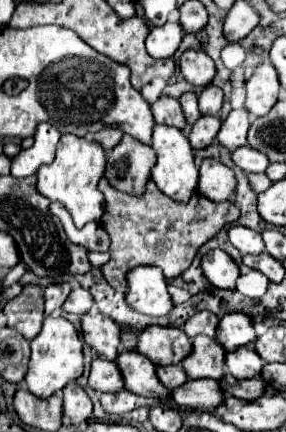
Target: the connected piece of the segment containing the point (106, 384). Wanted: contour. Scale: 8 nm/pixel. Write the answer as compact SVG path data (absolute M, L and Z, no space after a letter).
M93 359L91 373L89 373L89 387L101 393L115 393L123 389L123 377L113 361L107 359Z

